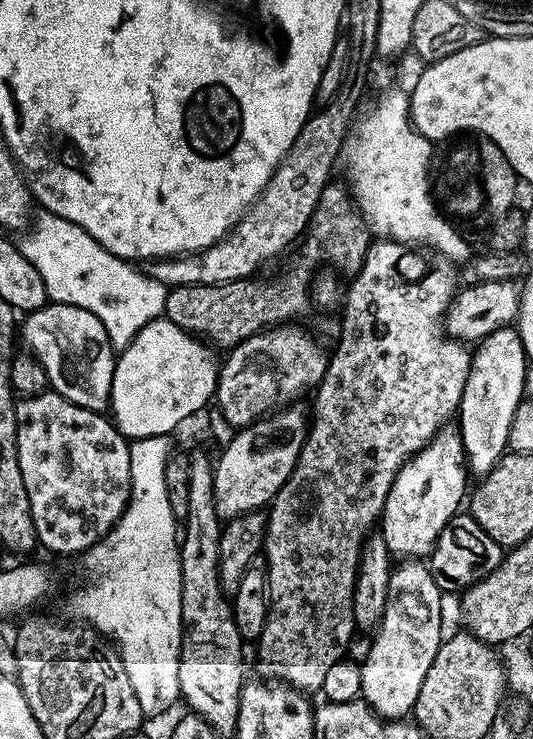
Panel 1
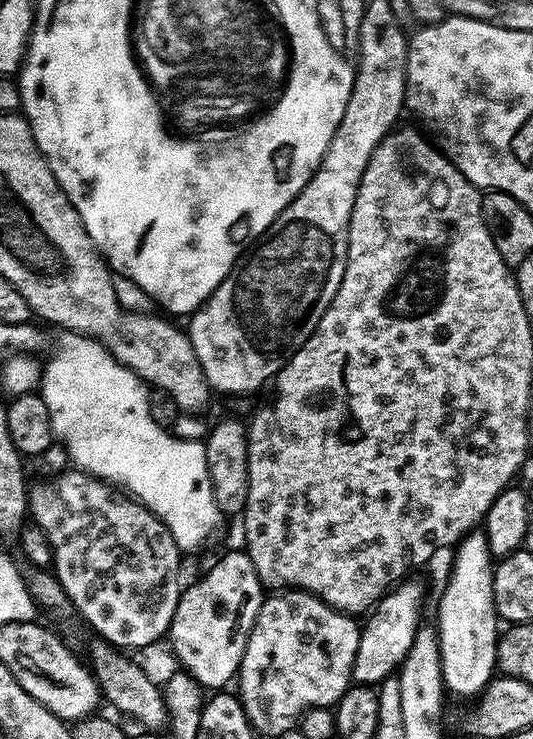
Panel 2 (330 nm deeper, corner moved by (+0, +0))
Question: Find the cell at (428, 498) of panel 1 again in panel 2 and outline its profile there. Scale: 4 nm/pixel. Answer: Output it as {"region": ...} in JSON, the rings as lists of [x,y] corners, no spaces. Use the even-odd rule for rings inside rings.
{"region":[[[400,582],[384,593],[371,609],[369,618],[360,628],[358,654],[352,667],[352,678],[357,684],[375,685],[385,679],[388,667],[399,669],[411,650],[417,629],[422,624],[420,619],[420,599],[424,592],[416,584]],[[397,587],[397,588],[396,588]],[[396,588],[396,589],[395,589]],[[372,616],[372,617],[371,617]]]}

